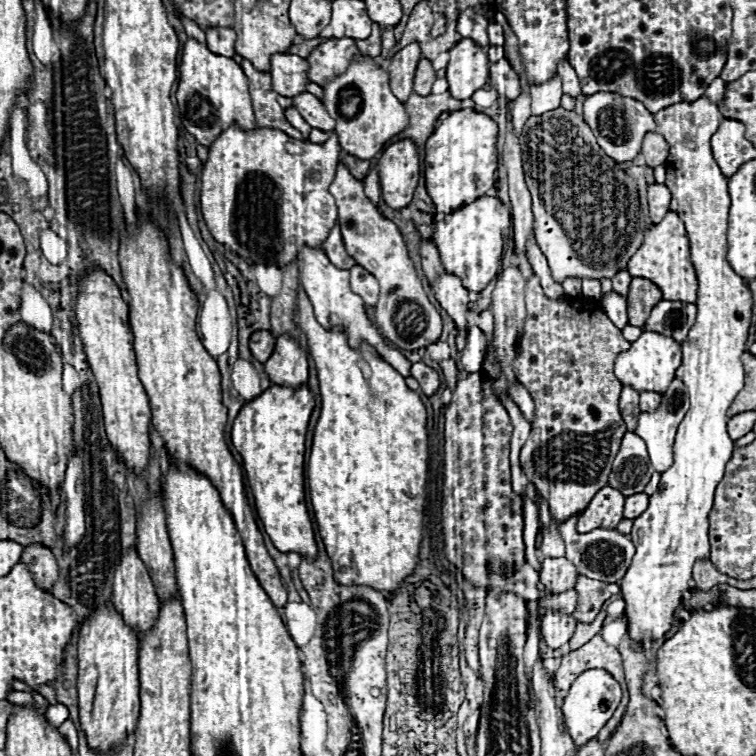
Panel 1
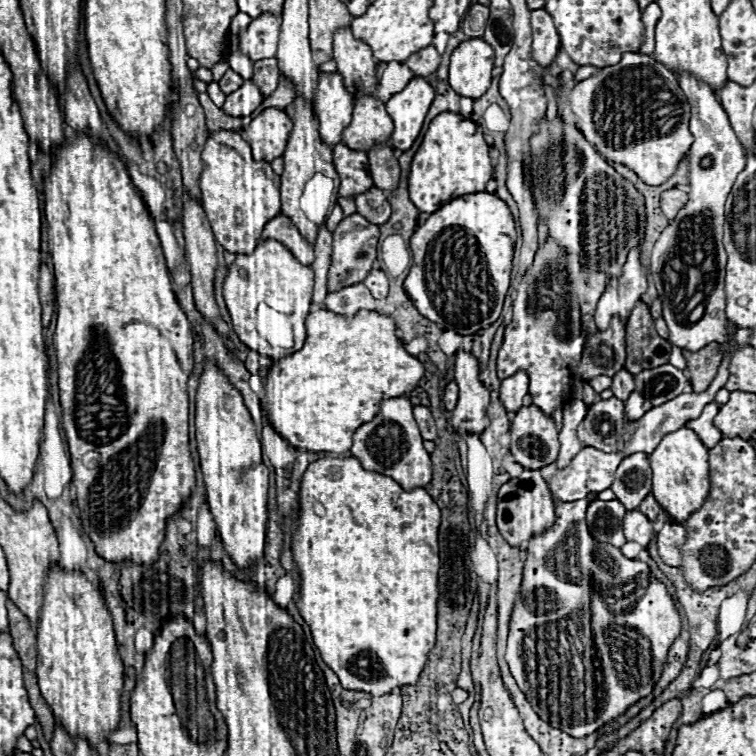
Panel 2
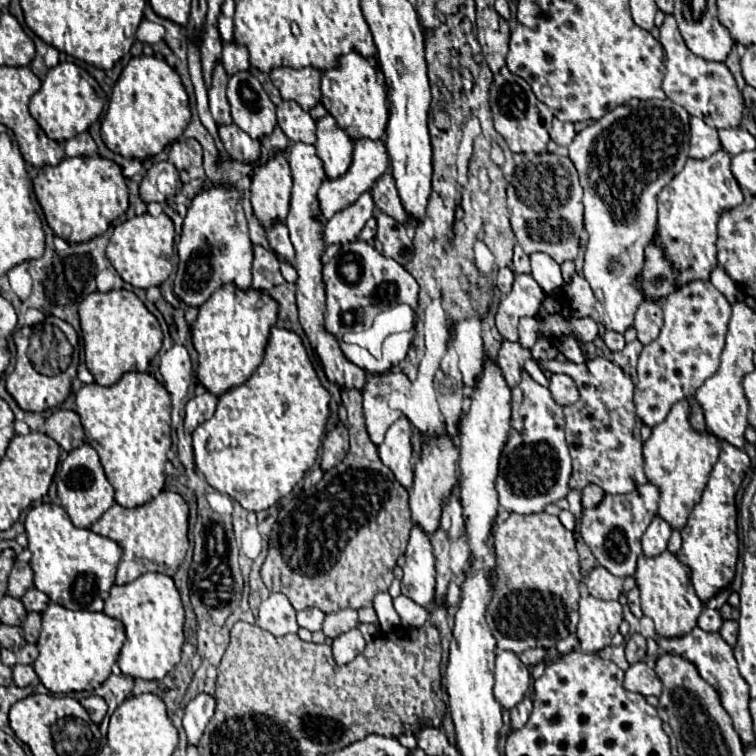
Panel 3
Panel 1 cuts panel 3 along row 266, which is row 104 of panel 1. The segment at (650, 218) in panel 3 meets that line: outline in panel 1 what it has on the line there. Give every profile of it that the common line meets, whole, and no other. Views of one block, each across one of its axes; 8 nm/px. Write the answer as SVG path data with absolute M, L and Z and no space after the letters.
M596 92L592 96L586 96L584 120L592 128L602 150L616 162L634 160L642 150L644 134L656 130L654 116L642 106L642 102L632 100L632 98L624 98L616 92Z

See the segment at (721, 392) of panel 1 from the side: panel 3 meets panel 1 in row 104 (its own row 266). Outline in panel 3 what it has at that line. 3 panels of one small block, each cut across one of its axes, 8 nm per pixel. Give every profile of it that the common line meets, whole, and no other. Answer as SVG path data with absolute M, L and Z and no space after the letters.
M720 150L706 160L688 160L684 170L672 178L672 182L658 194L658 244L664 258L676 270L678 284L688 284L692 280L708 280L710 272L718 266L716 260L716 224L722 212L742 204L742 190L730 172L730 156Z

